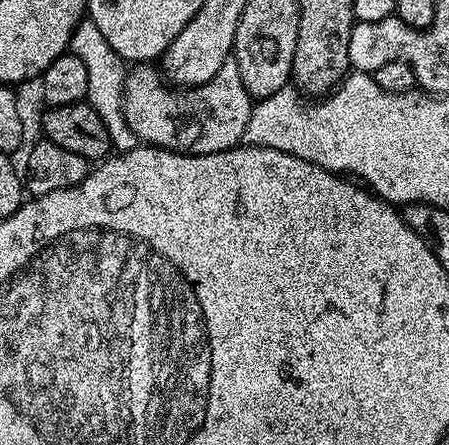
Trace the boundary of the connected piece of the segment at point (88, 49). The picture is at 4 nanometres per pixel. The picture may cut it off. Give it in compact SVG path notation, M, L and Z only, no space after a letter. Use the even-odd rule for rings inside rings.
M83 18L76 26L72 51L76 58L84 62L84 66L88 66L90 92L86 96L85 103L90 104L92 110L96 110L96 114L100 114L101 120L104 121L104 130L108 130L111 149L119 153L131 152L136 146L136 141L122 109L122 86L126 83L127 65L120 58L120 54L116 54L116 50L108 46L108 41L104 39L104 34L100 34L96 22L88 18Z

